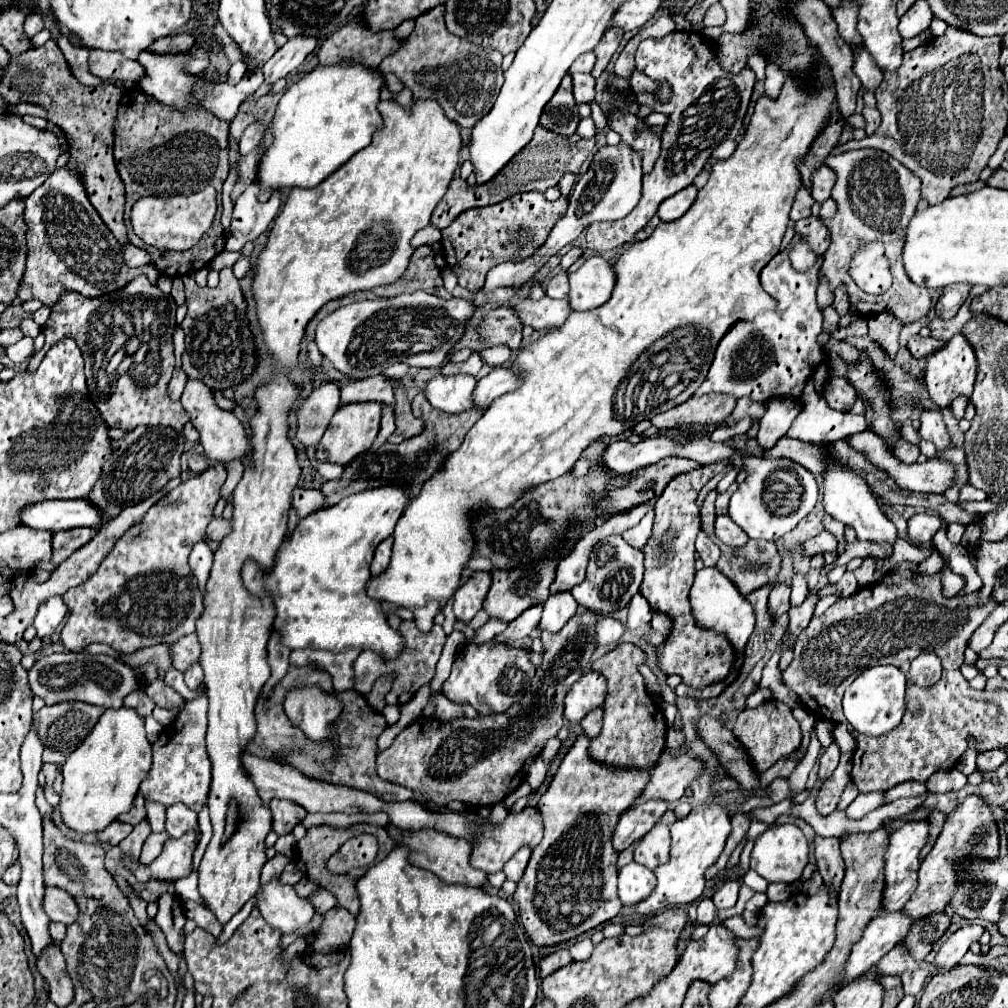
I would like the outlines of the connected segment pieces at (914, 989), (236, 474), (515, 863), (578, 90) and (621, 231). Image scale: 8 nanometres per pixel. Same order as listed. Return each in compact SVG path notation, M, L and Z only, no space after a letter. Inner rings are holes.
M917 969L917 971L905 971L901 975L901 981L903 981L903 989L905 989L905 995L917 995L925 983L925 977L927 977L927 971L925 969Z
M237 459L237 461L227 463L227 471L229 471L229 477L227 477L227 481L225 481L223 489L221 489L221 495L223 495L223 497L231 497L231 493L233 493L233 489L235 489L235 485L239 483L239 477L241 477L241 473L243 473L241 461Z
M529 847L519 849L519 851L511 857L511 861L507 861L507 865L503 867L503 873L507 875L507 879L511 879L511 881L517 883L517 881L523 877L523 873L525 873L525 867L527 867L527 863L529 863L529 857L531 857L531 849L529 849Z
M573 73L573 93L577 103L589 103L595 97L595 79L587 73Z
M673 31L661 39L641 41L637 49L637 69L647 73L651 79L665 79L673 87L673 97L669 103L659 103L649 93L637 95L637 103L641 107L667 115L667 123L661 133L661 157L657 159L653 171L643 175L641 199L625 219L601 221L587 227L587 247L597 253L631 243L635 233L641 231L657 213L659 203L691 185L711 157L711 151L721 141L735 139L741 133L755 85L755 73L749 67L741 69L737 75L723 69L717 57L717 45L697 31Z

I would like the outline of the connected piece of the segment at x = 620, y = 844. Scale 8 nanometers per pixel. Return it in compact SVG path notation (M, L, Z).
M649 799L645 803L637 803L635 807L627 809L617 827L615 827L615 835L613 835L613 843L615 849L623 851L627 849L631 843L635 843L637 839L641 839L645 833L651 831L651 827L661 819L661 815L667 811L669 803L659 799Z

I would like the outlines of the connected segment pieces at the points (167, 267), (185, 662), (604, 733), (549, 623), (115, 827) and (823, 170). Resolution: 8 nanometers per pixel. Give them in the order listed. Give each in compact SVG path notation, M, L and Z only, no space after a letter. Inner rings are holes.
M217 201L217 215L209 231L201 237L201 241L187 251L161 251L155 247L145 247L151 255L153 265L161 275L167 277L183 277L185 273L195 273L207 267L225 247L225 233L221 227L221 201Z
M189 633L187 637L181 637L177 643L171 643L173 653L173 667L179 671L187 671L193 663L199 661L199 641L195 639L195 633Z
M621 643L593 663L593 671L601 673L607 681L607 697L603 707L603 729L591 739L589 753L603 763L621 767L651 767L665 749L665 715L647 693L645 679L639 673L639 665L647 663L645 659L647 655L639 645Z
M571 591L553 593L545 601L545 609L543 609L543 617L541 617L539 627L551 629L555 633L577 613L577 609L579 609L579 605L577 605L575 597L571 595Z
M113 821L113 823L109 823L103 831L99 831L97 833L97 837L99 837L99 841L103 841L103 843L109 843L109 845L119 845L129 833L131 833L131 825L127 825L127 823L121 823L121 821Z
M823 165L823 167L819 167L815 171L815 175L813 175L813 193L811 193L815 201L823 203L823 201L827 201L831 197L835 177L837 177L835 171L831 167L827 167L827 165Z

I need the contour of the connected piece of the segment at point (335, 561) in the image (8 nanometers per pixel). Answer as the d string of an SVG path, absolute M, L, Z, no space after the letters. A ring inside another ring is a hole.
M383 487L371 489L343 499L337 505L321 507L299 519L297 527L289 537L283 539L279 551L275 553L275 565L269 573L261 571L261 567L247 559L241 569L241 579L247 591L255 597L269 595L275 605L275 621L273 629L279 633L281 643L289 649L323 649L331 653L341 653L343 649L357 651L373 651L381 659L393 661L401 657L405 651L405 639L399 629L393 629L387 621L387 615L381 609L381 601L371 599L367 595L367 583L371 579L369 565L373 561L373 553L377 545L393 535L393 527L407 507L409 497L405 489Z

